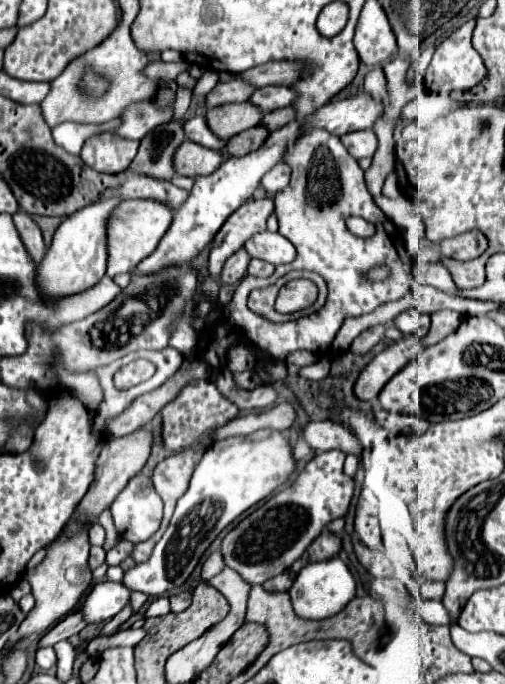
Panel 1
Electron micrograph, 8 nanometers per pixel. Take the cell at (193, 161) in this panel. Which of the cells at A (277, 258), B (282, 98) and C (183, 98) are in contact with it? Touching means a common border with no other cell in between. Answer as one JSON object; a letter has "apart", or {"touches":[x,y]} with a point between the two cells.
{"A":"apart","B":"apart","C":"apart"}

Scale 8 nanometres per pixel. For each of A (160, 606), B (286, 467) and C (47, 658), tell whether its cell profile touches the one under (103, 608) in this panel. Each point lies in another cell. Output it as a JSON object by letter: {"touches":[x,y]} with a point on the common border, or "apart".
{"A":"apart","B":{"touches":[126,586]},"C":"apart"}

